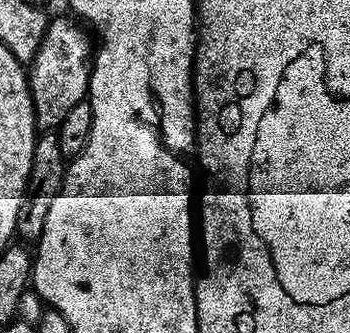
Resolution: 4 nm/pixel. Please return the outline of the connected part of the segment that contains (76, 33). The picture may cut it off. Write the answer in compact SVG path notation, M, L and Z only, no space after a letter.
M52 18L48 22L45 37L29 64L29 82L35 106L35 126L39 129L59 128L61 121L65 121L65 117L69 114L69 109L73 109L73 105L84 102L89 95L93 39L74 18L66 18Z

